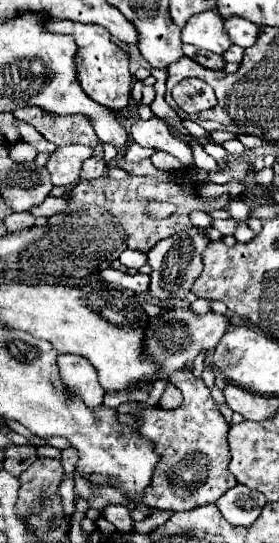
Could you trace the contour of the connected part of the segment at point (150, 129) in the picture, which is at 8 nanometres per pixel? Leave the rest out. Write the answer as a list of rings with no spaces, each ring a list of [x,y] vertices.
[[[137,118],[131,126],[131,138],[145,148],[153,148],[153,150],[163,150],[169,152],[171,156],[179,158],[185,166],[193,166],[193,152],[189,148],[189,144],[173,138],[167,130],[167,126],[157,118],[149,118],[149,120],[141,120]]]

